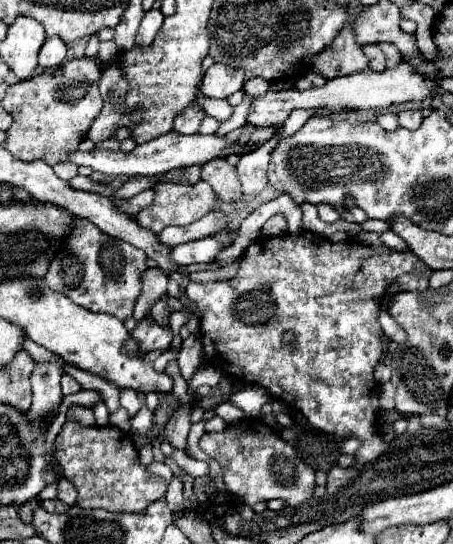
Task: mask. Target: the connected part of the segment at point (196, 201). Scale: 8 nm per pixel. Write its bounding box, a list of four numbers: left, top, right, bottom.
[136,181,218,235]

